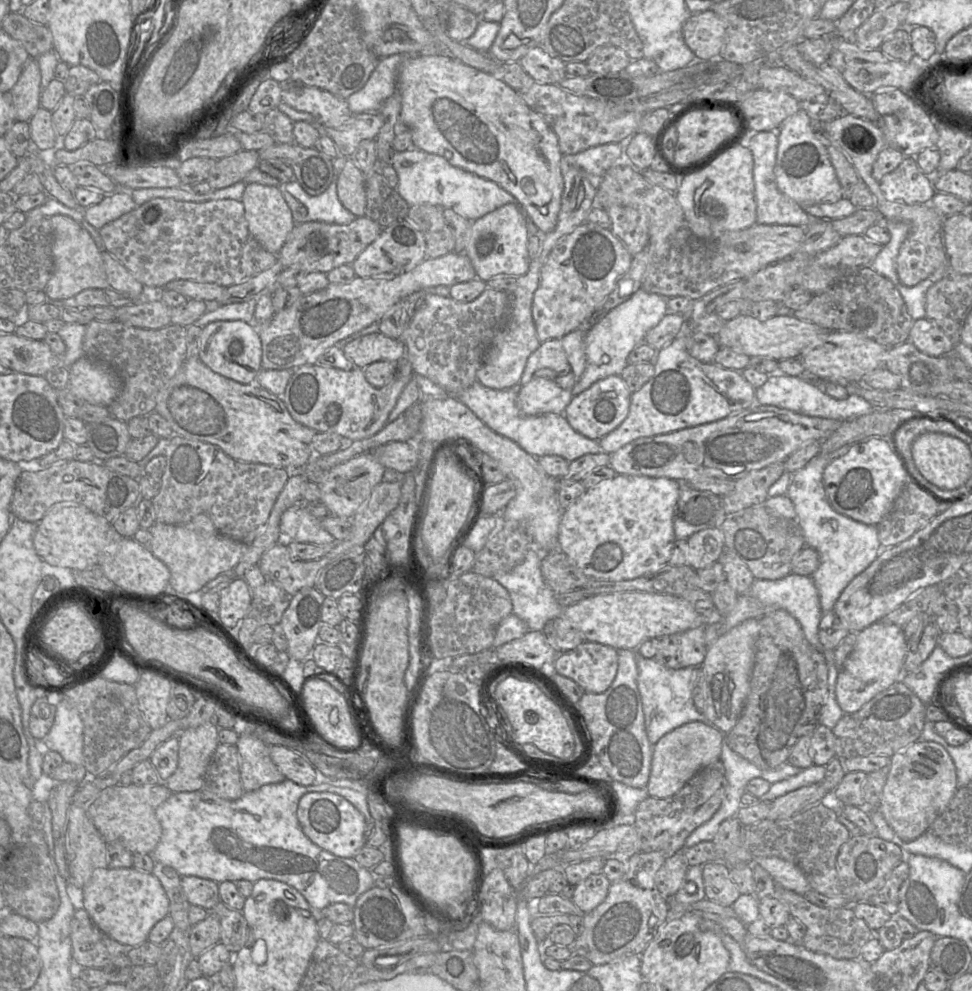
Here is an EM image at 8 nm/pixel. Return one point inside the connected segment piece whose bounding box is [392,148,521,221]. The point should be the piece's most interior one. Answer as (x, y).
(424, 178)

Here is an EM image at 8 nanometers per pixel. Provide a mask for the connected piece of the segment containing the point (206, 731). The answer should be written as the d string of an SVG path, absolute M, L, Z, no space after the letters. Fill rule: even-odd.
M211 722L189 728L180 734L178 765L175 772L163 781L172 793L194 792L204 785L204 775L219 745L219 729Z

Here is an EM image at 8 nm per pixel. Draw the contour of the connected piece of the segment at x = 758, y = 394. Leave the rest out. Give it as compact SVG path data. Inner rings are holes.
M781 373L769 375L767 381L755 390L755 398L760 405L773 405L806 416L841 421L867 414L874 409L869 402L857 394L850 394L846 399L838 400L827 395L819 385L810 384L798 376Z

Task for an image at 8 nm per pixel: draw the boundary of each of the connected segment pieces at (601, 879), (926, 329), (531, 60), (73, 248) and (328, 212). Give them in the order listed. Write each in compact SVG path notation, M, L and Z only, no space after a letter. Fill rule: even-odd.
M602 872L593 874L576 885L571 900L582 912L588 913L605 900L610 885Z
M925 317L914 321L908 341L921 352L933 357L949 355L955 348L936 322Z
M540 45L532 47L520 60L524 71L541 84L560 84L567 76L566 64L551 57Z
M57 214L50 217L54 232L52 246L54 270L44 292L48 300L69 299L90 288L109 288L104 263L93 238L77 221Z
M340 154L334 158L332 182L318 196L308 194L296 180L284 184L286 191L307 208L306 222L322 221L329 224L348 225L357 218L342 205L337 195L338 177L345 166L346 160L347 157Z

